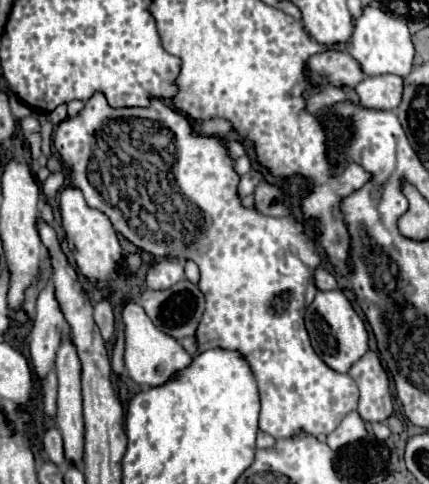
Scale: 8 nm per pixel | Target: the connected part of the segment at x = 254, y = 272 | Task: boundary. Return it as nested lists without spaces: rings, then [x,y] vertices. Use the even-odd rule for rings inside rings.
[[[96,93],[74,119],[62,121],[54,133],[54,147],[62,161],[70,165],[72,185],[84,193],[90,207],[106,213],[112,227],[138,249],[154,257],[172,257],[178,261],[192,259],[198,265],[198,289],[206,297],[206,313],[196,329],[196,353],[216,347],[242,353],[258,383],[262,431],[270,433],[274,439],[298,437],[300,433],[310,437],[332,433],[346,413],[356,411],[358,387],[350,375],[332,371],[316,355],[304,327],[304,311],[318,293],[314,269],[324,263],[324,255],[310,235],[310,225],[298,219],[266,217],[258,213],[258,209],[244,207],[238,195],[240,175],[236,173],[236,159],[230,157],[228,145],[220,137],[196,133],[186,115],[170,107],[170,129],[164,133],[160,113],[154,107],[110,109],[104,101],[104,95]],[[126,173],[136,175],[134,187],[130,183],[122,185]]]

